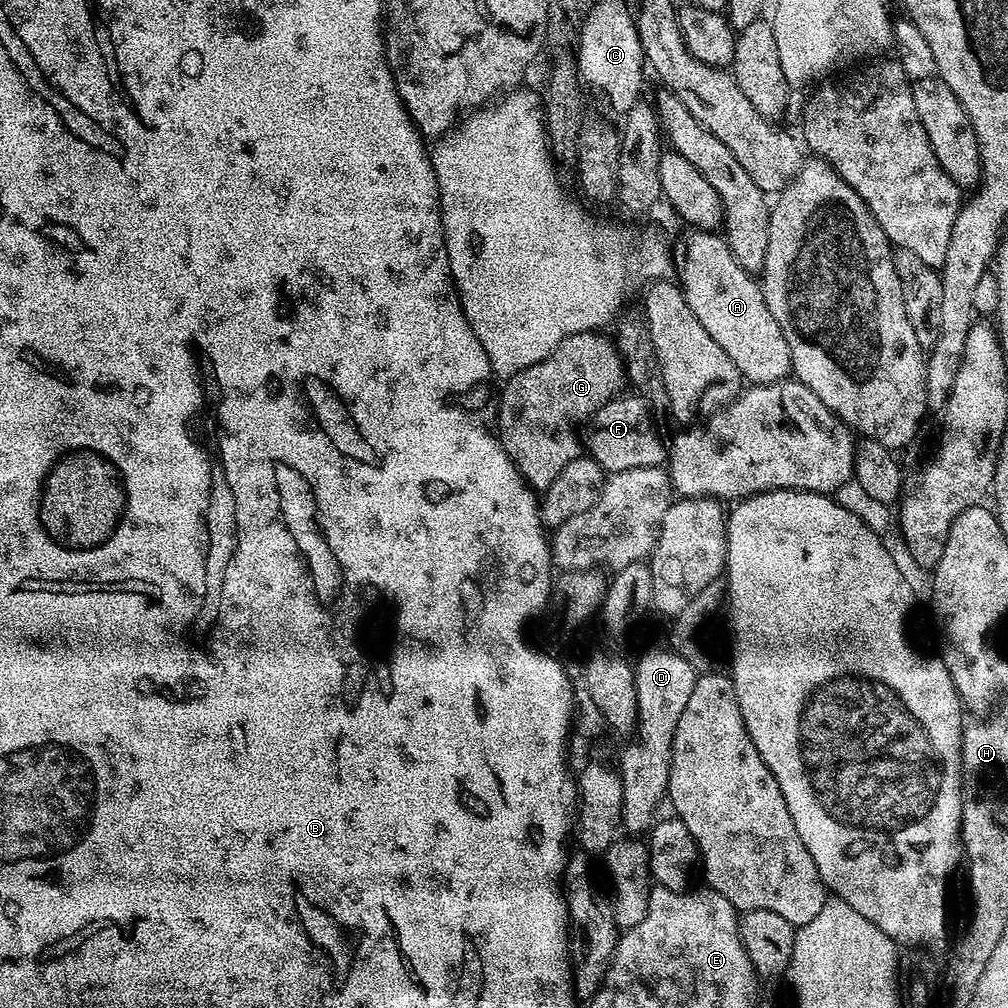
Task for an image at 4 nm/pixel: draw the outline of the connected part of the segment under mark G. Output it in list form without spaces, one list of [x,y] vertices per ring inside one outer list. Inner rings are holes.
[[[593,330],[566,338],[542,362],[526,366],[526,370],[518,370],[518,374],[507,377],[503,381],[504,389],[501,392],[499,389],[495,405],[495,431],[500,437],[500,445],[533,490],[548,488],[568,463],[582,455],[582,436],[576,433],[576,427],[579,424],[581,427],[605,402],[621,395],[623,388],[620,387],[626,384],[624,358],[620,349],[604,334],[603,331]]]

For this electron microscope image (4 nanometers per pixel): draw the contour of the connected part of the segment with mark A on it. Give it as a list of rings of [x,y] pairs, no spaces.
[[[688,228],[677,238],[676,245],[671,245],[670,255],[675,279],[690,310],[694,310],[694,318],[698,318],[702,330],[726,350],[741,377],[752,386],[779,384],[789,379],[792,359],[790,346],[786,346],[786,338],[782,338],[782,326],[778,326],[774,314],[770,314],[770,306],[766,306],[761,281],[734,262],[734,254],[730,254],[723,235]]]

